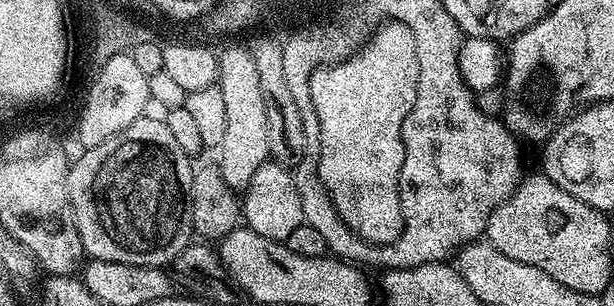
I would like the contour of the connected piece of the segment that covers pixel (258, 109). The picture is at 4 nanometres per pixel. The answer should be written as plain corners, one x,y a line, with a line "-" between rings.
227,48
218,53
219,75
217,83
225,98
225,138
217,149
217,163
221,178
234,190
246,190
249,178
257,174
257,166
268,163
269,130
265,122
265,98
261,98
261,86
257,86
257,68
248,49

